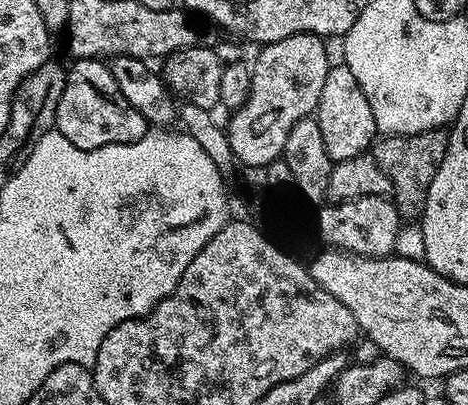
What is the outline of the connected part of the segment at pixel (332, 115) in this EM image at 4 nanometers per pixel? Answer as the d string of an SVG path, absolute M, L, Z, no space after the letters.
M332 65L329 69L325 86L321 89L317 118L321 137L325 141L325 153L329 153L335 163L364 154L377 138L373 109L369 109L369 101L365 101L365 93L361 93L357 77L353 77L353 73L349 73L345 66Z

